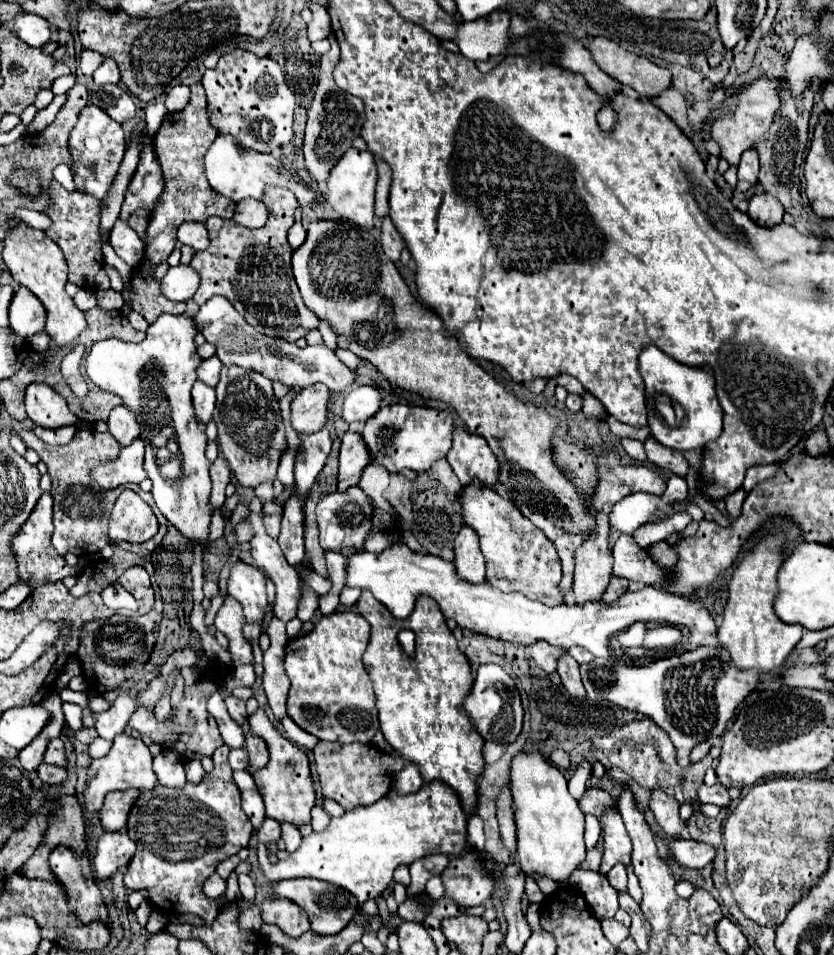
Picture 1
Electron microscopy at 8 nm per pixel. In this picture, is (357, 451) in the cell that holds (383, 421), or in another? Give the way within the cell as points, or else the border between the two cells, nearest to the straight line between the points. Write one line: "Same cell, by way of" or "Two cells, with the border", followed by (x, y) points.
Two cells, with the border (362, 433), (362, 436), (364, 437), (364, 442), (367, 444), (368, 450), (370, 451), (372, 462)

